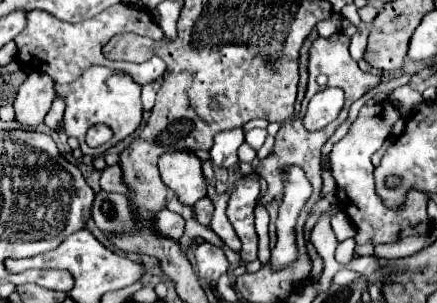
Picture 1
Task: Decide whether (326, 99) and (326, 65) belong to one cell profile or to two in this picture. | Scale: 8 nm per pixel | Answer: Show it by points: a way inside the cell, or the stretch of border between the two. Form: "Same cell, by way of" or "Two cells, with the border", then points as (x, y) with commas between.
Two cells, with the border (313, 96), (315, 94), (318, 94), (318, 91), (326, 89), (326, 87), (337, 87), (344, 92), (344, 101), (346, 104)

